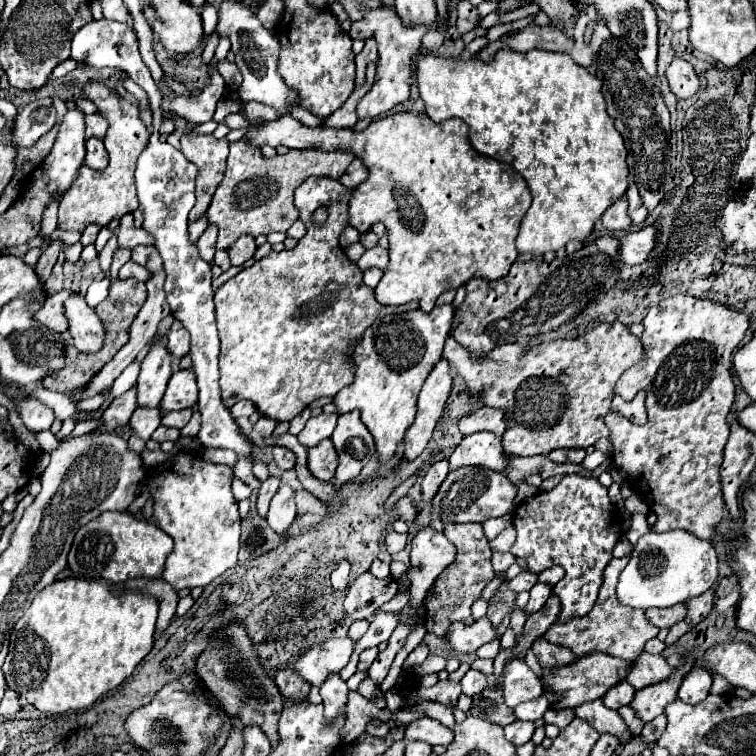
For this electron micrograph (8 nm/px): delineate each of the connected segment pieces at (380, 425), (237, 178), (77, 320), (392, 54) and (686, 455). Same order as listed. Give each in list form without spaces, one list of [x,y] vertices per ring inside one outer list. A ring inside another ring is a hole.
[[[435,306],[429,314],[421,310],[389,314],[369,326],[355,348],[355,380],[337,392],[333,402],[337,412],[361,412],[363,424],[373,434],[379,464],[387,464],[395,456],[399,442],[403,440],[409,424],[415,420],[419,390],[435,364],[441,360],[451,322],[453,306]]]
[[[237,140],[229,144],[227,170],[213,194],[213,200],[207,210],[207,222],[219,228],[217,248],[227,250],[235,244],[235,240],[243,234],[259,236],[271,232],[287,232],[287,228],[299,218],[299,210],[293,204],[293,192],[301,186],[309,176],[325,176],[331,180],[339,180],[347,166],[353,160],[353,152],[349,150],[289,150],[285,156],[263,158],[259,148],[247,146],[245,140]]]
[[[75,294],[65,302],[65,314],[69,318],[69,334],[73,338],[73,346],[83,354],[99,352],[103,346],[105,328],[81,294]]]
[[[377,8],[369,10],[361,20],[353,22],[351,26],[351,38],[367,40],[369,36],[375,36],[379,44],[379,64],[377,64],[377,78],[373,88],[359,100],[357,104],[357,116],[359,118],[375,118],[385,112],[389,112],[393,106],[405,102],[411,92],[411,64],[421,54],[421,38],[429,28],[425,26],[405,26],[395,10],[389,8]]]
[[[673,296],[673,298],[667,298],[655,306],[649,308],[645,320],[643,320],[643,326],[645,326],[645,332],[641,336],[643,344],[645,344],[645,356],[647,356],[647,362],[643,368],[631,368],[627,370],[619,380],[617,380],[617,386],[615,386],[615,394],[619,394],[623,400],[631,402],[639,392],[645,392],[645,408],[647,408],[647,422],[645,424],[633,424],[631,420],[627,420],[625,416],[621,416],[619,412],[613,412],[607,416],[607,426],[611,430],[611,438],[613,438],[613,464],[619,466],[621,470],[625,470],[633,484],[637,486],[637,494],[641,498],[647,500],[649,508],[657,514],[657,524],[655,524],[655,532],[667,532],[667,530],[677,530],[677,528],[683,528],[691,534],[695,534],[697,538],[703,538],[703,540],[711,540],[717,532],[717,526],[721,524],[721,520],[725,518],[725,500],[723,500],[723,494],[721,494],[721,480],[719,480],[719,466],[721,466],[721,460],[723,460],[723,448],[725,448],[725,442],[729,438],[729,424],[727,424],[727,414],[731,410],[731,404],[733,404],[733,398],[735,398],[735,384],[733,384],[733,374],[731,374],[731,354],[735,352],[735,348],[739,348],[741,340],[745,338],[745,332],[749,328],[749,318],[747,314],[743,312],[735,312],[719,302],[713,302],[713,300],[699,300],[699,298],[691,298],[691,296]]]

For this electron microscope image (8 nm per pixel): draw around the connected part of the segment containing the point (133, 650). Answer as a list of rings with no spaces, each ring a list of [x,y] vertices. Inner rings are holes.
[[[79,578],[55,580],[35,596],[31,608],[11,630],[9,654],[3,664],[7,686],[41,712],[61,714],[91,706],[107,690],[119,686],[149,654],[153,646],[157,608],[157,600],[149,594],[127,592],[113,596],[109,588],[99,582],[85,582]]]

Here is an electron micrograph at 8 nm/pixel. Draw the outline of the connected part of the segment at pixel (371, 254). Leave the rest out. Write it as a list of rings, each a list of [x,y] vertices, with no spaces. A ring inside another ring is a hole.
[[[378,245],[372,249],[367,250],[357,261],[357,266],[359,266],[359,269],[362,271],[371,267],[377,267],[384,271],[387,267],[388,261],[388,251]]]

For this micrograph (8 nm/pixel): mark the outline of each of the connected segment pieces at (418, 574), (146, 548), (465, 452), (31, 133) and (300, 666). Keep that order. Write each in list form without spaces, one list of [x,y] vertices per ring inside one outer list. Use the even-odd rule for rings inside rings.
[[[421,528],[411,548],[411,608],[423,610],[423,600],[447,564],[455,560],[455,546],[433,528]]]
[[[103,512],[85,524],[73,540],[69,552],[69,568],[75,574],[99,576],[109,582],[125,582],[131,578],[161,578],[165,558],[173,552],[173,540],[155,524],[137,520],[127,512]]]
[[[479,432],[465,436],[461,444],[449,456],[451,470],[459,466],[487,466],[491,470],[503,470],[507,466],[505,450],[501,448],[501,436],[491,432]]]
[[[39,98],[27,102],[19,108],[15,116],[15,132],[11,132],[11,140],[15,140],[15,148],[33,146],[45,132],[49,132],[55,124],[55,108],[51,98]]]
[[[349,636],[329,638],[321,646],[315,646],[305,652],[303,658],[295,662],[294,670],[309,684],[321,686],[329,672],[339,672],[347,666],[353,650],[355,642]]]

